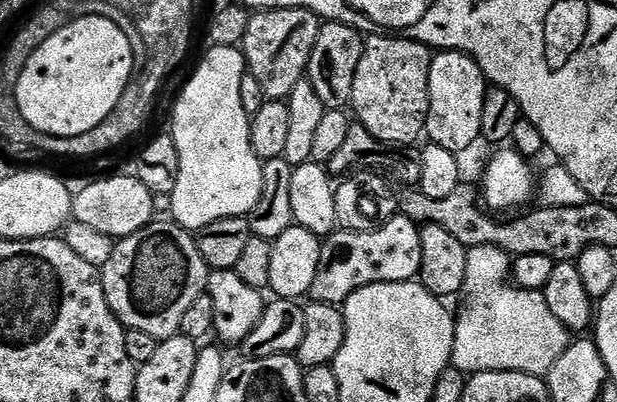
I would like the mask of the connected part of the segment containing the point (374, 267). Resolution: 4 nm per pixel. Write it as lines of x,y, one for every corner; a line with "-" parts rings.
394,216
378,225
375,230
359,232
358,230
338,229
328,235
321,244
319,272
315,272
315,284
311,284
308,297
315,302
331,304
341,308
351,295
359,288
384,282
411,282
421,273
423,264
423,244
421,243
421,226
411,219

